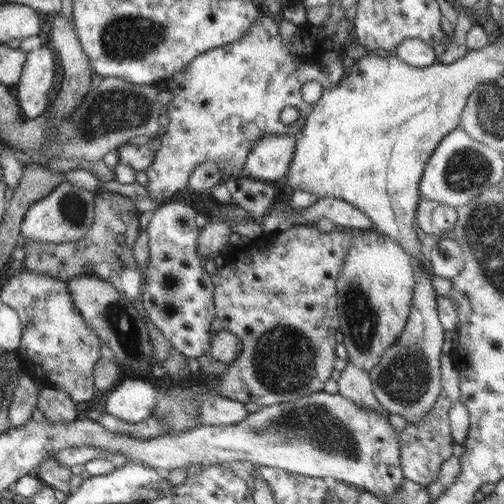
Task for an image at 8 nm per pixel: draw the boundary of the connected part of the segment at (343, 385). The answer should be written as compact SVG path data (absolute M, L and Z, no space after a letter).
M348 362L338 380L338 393L351 400L358 408L369 408L380 414L387 414L387 410L375 397L371 376L365 370Z

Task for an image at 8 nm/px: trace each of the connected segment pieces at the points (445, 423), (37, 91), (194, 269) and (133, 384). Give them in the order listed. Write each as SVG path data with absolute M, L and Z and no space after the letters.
M438 397L436 404L430 409L424 420L419 420L417 424L407 424L399 432L400 467L402 467L404 479L427 487L439 477L442 464L453 456L452 444L454 442L451 437L450 417L448 416L452 404L453 401L450 398Z
M37 43L31 52L26 54L26 63L20 77L19 82L14 86L16 96L19 102L21 114L25 119L34 119L43 114L48 108L48 94L52 90L52 82L54 82L54 74L56 74L56 66L54 64L54 52L47 46L40 46Z
M174 199L154 211L147 228L150 256L143 274L144 284L140 288L147 318L180 354L196 359L212 350L215 335L212 320L216 314L215 286L198 250L201 228L196 225L197 213L195 208Z
M126 378L112 388L106 400L108 414L136 424L146 420L156 408L159 392L145 379Z

